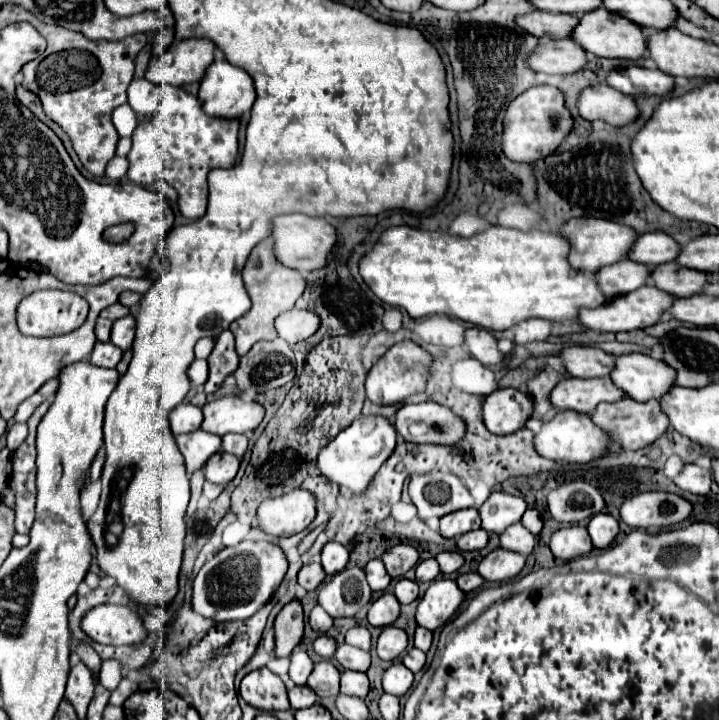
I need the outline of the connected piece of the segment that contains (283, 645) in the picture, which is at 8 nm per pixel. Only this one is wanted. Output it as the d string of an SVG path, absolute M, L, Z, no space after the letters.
M299 600L289 602L275 618L275 656L287 658L303 636L303 608Z

